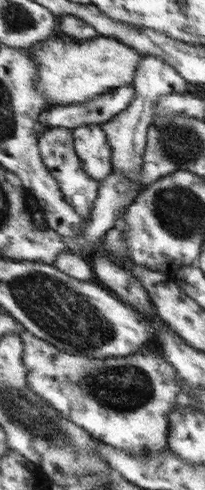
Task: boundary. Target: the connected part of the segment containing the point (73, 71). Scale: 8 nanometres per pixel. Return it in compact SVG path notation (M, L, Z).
M52 36L52 40L48 39L40 42L32 49L24 49L24 51L32 51L34 53L36 61L38 61L38 67L40 67L39 89L48 97L48 101L53 106L76 105L88 102L115 89L133 86L140 64L144 60L144 54L136 47L131 47L119 39L104 36L95 39L76 40L73 37L73 42L64 42L64 38Z

